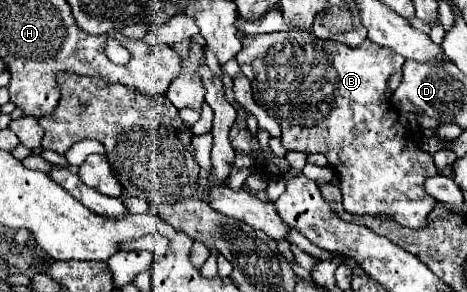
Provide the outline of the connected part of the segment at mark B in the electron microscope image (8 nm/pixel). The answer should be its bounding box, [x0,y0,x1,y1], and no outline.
[236,32,436,230]

